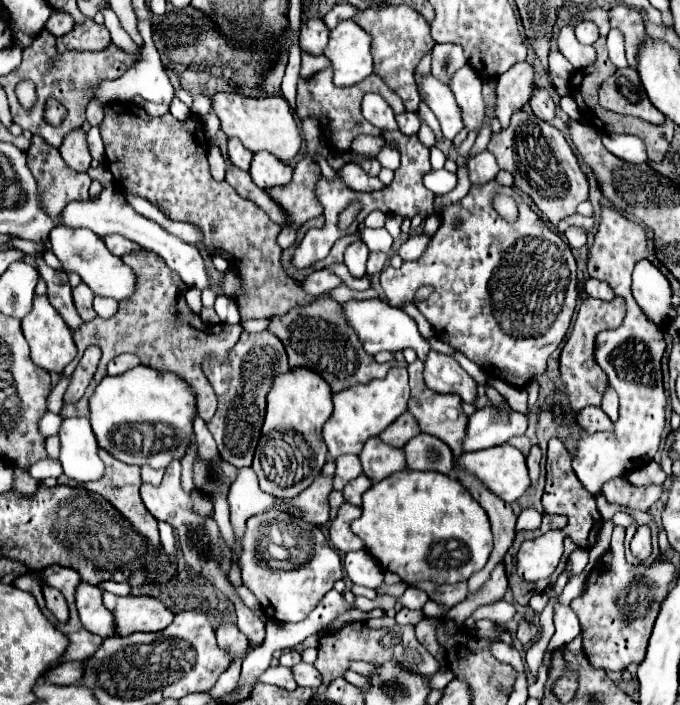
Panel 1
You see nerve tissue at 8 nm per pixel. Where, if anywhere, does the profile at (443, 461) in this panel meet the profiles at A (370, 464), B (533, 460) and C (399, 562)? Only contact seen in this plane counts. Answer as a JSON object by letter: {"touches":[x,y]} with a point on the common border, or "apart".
{"A":{"touches":[405,457]},"B":"apart","C":{"touches":[429,470]}}

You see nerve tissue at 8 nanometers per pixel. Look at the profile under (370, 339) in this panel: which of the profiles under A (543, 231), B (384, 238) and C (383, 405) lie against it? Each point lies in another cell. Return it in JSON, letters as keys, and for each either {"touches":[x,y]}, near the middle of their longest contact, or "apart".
{"A":{"touches":[393,305]},"B":"apart","C":"apart"}

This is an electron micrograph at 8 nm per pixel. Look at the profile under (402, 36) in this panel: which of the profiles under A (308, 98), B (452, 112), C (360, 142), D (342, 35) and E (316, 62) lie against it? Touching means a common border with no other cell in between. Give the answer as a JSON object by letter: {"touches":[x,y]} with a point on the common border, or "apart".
{"A":{"touches":[391,88]},"B":{"touches":[419,91]},"C":"apart","D":{"touches":[371,42]},"E":"apart"}

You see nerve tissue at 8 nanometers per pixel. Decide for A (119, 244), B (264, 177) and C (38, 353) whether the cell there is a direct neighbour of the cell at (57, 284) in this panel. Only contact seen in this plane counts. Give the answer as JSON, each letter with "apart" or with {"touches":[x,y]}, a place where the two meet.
{"A":"apart","B":"apart","C":{"touches":[58,313]}}

